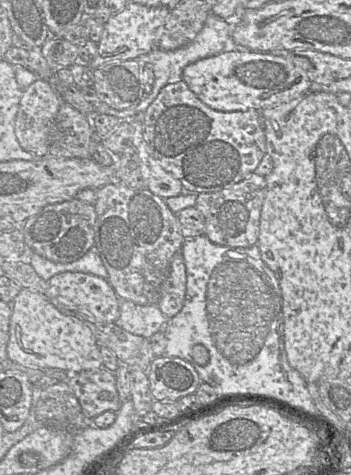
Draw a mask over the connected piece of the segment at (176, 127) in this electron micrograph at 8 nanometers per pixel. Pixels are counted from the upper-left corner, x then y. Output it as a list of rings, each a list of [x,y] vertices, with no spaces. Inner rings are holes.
[[[184,81],[164,86],[142,114],[143,137],[150,153],[177,179],[184,193],[218,192],[253,174],[266,154],[266,133],[261,111],[217,111],[204,104]]]

